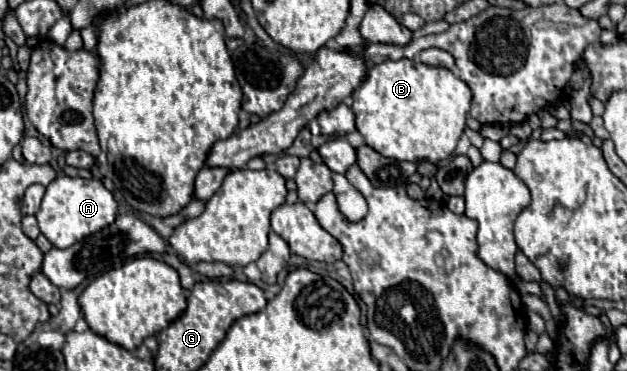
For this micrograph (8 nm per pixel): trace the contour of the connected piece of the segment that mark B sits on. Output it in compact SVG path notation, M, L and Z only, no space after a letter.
M399 59L369 69L365 83L353 91L351 109L357 117L357 131L383 157L437 163L453 155L465 129L469 107L471 91L455 73L443 67Z

